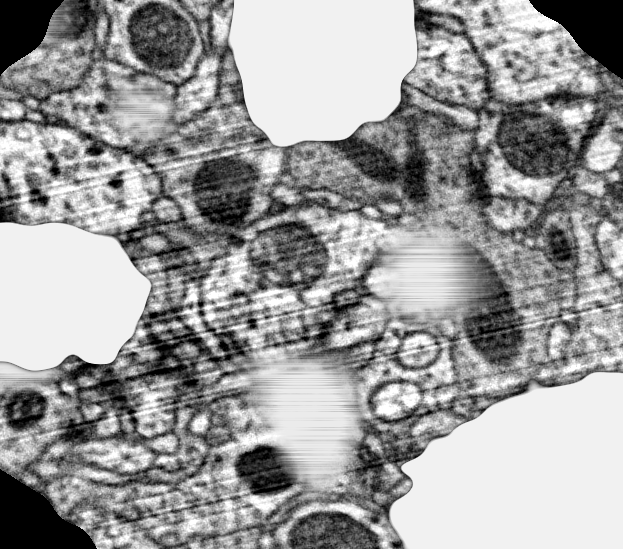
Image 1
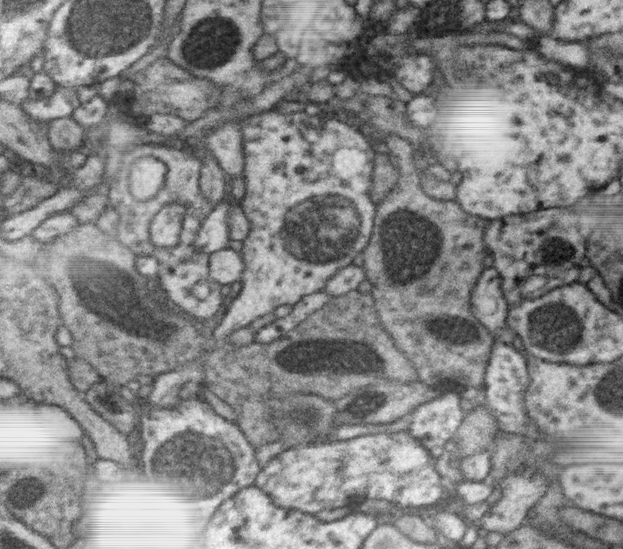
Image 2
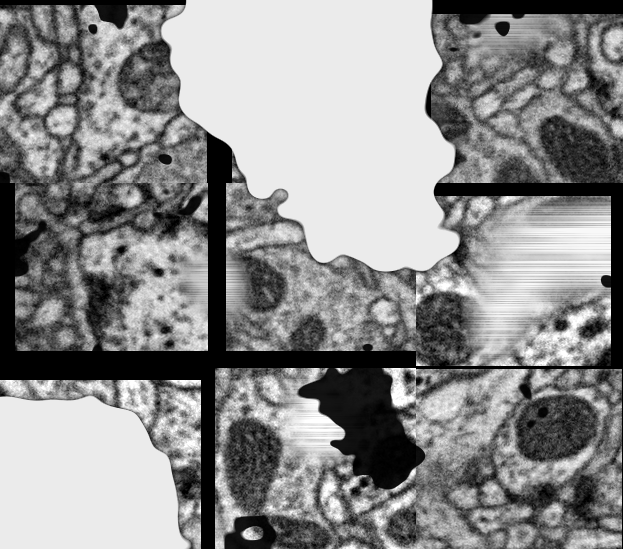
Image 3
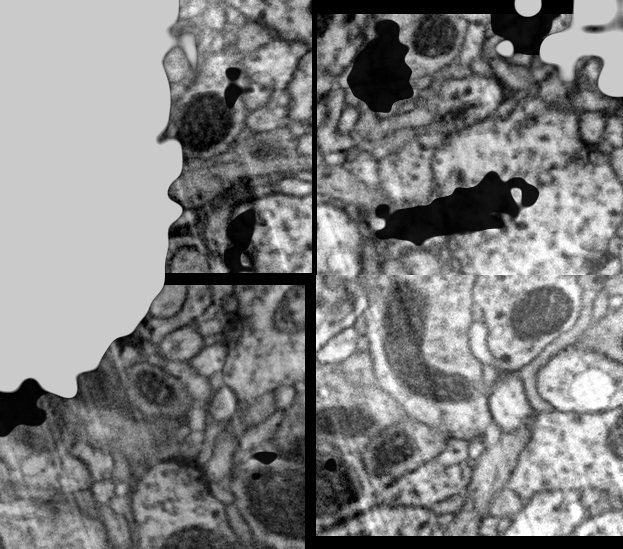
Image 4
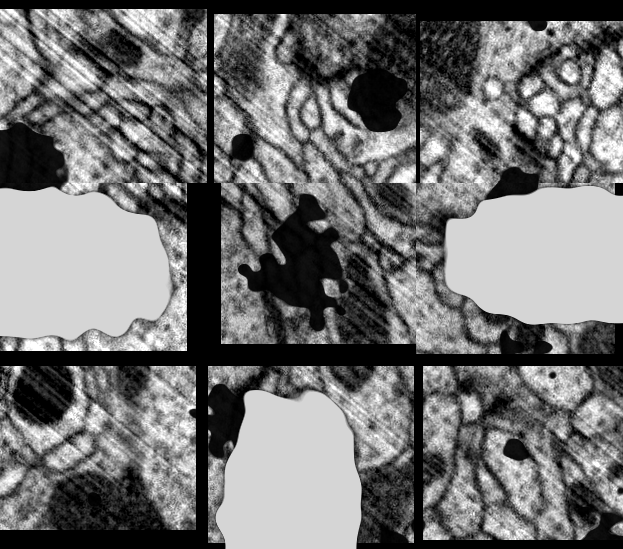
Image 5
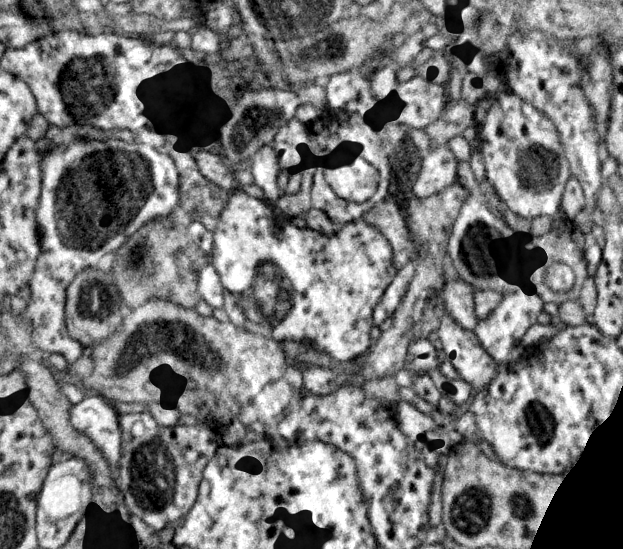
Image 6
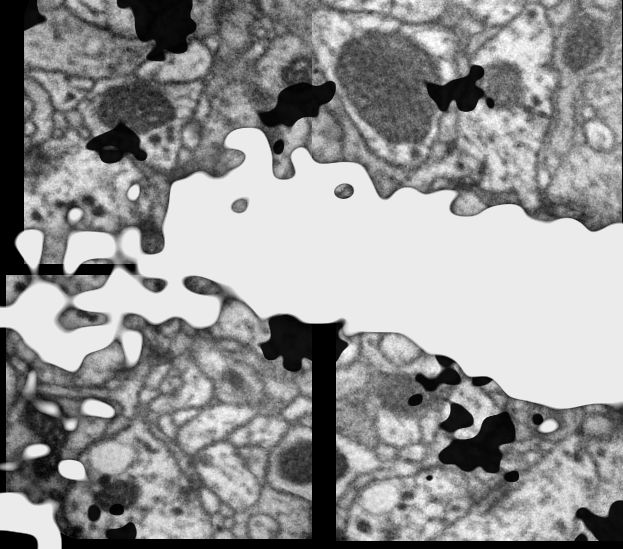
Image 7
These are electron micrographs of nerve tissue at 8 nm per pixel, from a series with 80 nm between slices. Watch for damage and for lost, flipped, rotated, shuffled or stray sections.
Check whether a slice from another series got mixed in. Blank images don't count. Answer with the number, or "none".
5

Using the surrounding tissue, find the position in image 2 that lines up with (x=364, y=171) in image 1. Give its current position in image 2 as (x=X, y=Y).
(x=314, y=342)

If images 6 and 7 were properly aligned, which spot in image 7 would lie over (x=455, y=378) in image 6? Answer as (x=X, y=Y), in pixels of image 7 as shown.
(x=173, y=418)

